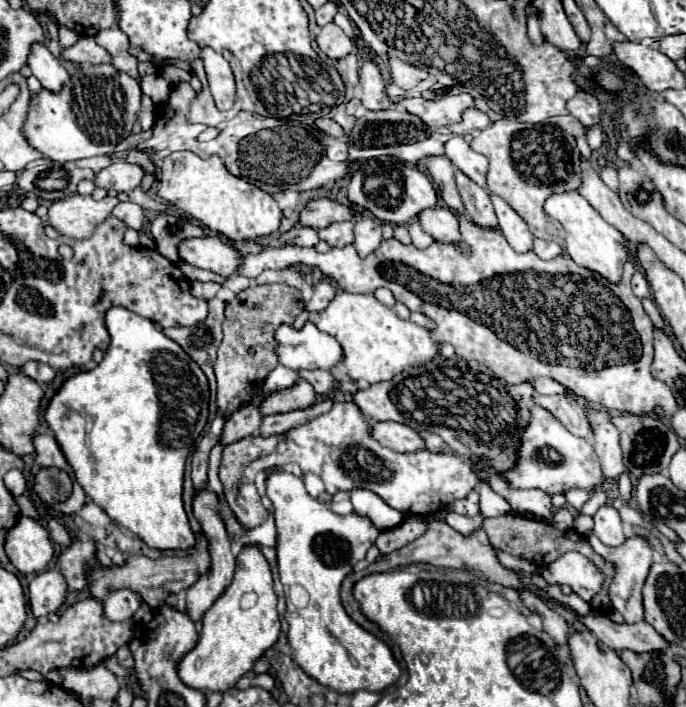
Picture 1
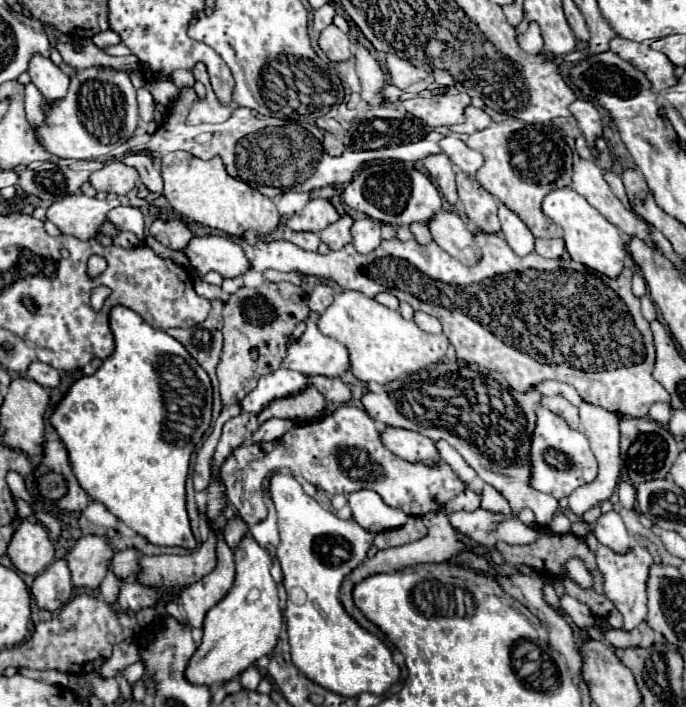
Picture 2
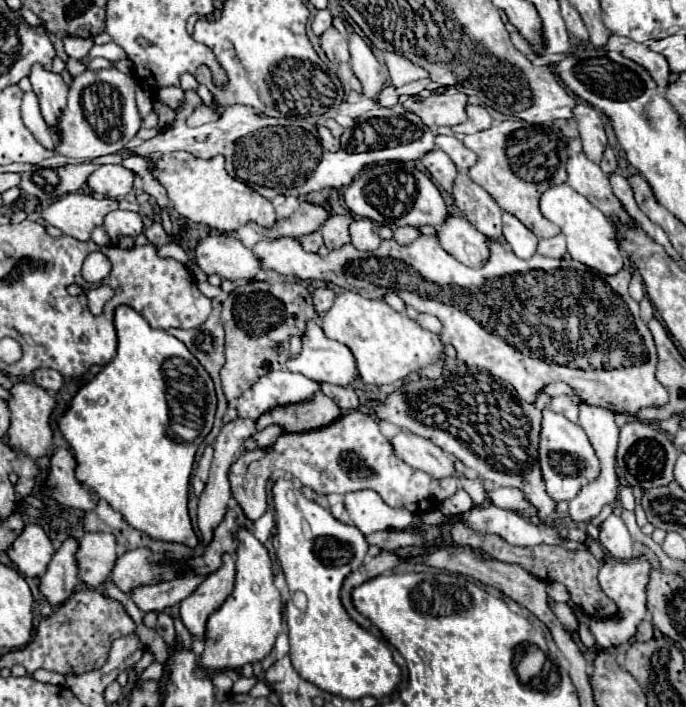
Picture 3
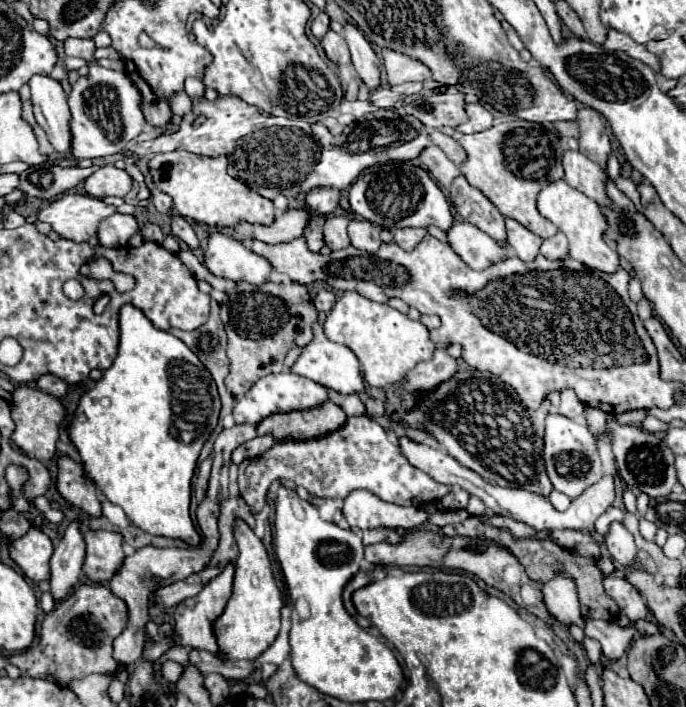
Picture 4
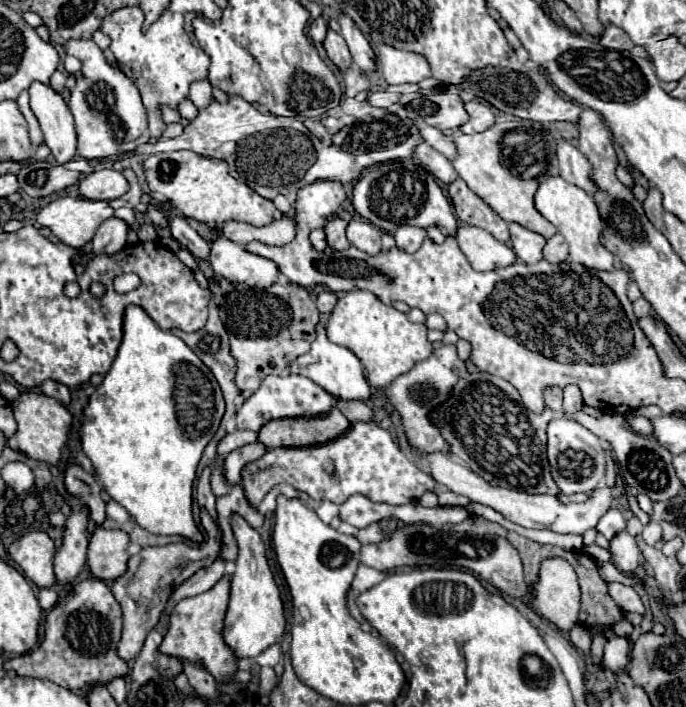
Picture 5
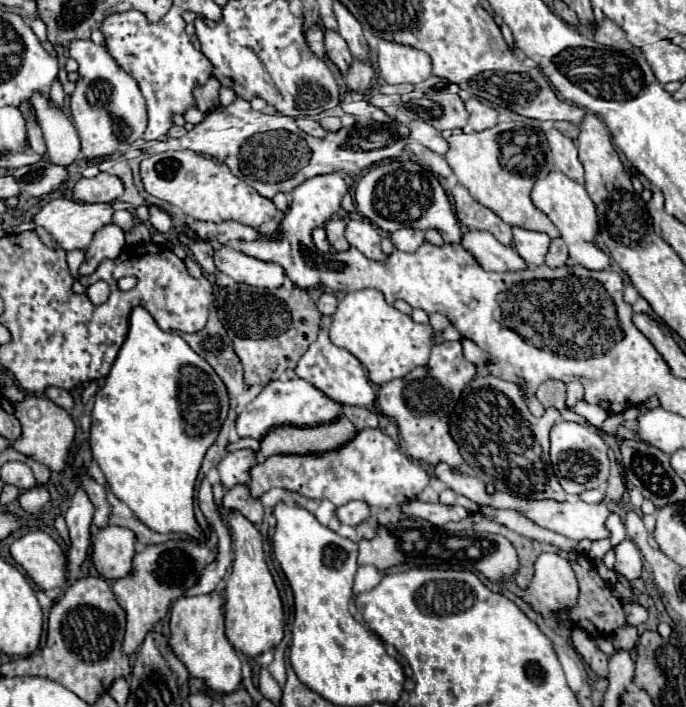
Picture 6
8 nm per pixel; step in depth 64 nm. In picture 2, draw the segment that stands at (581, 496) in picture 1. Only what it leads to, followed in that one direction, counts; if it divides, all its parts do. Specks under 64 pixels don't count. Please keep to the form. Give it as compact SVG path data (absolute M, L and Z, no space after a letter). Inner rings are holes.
M582 402L580 404L580 430L588 436L590 440L590 448L594 454L598 454L598 464L600 464L600 472L598 472L598 478L590 484L584 486L584 490L576 490L572 492L572 496L568 498L570 502L570 510L582 518L584 512L588 512L590 508L594 508L596 504L602 504L604 500L610 500L616 492L616 486L618 486L618 480L620 480L620 430L618 430L618 414L614 412L608 412L600 406L594 406L594 404L588 404L588 402Z

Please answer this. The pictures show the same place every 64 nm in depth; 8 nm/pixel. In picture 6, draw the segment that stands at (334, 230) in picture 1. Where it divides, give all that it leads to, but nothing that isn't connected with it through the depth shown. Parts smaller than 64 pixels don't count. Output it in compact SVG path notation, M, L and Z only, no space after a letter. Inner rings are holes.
M330 218L326 222L326 234L328 234L328 242L334 250L342 252L342 250L348 250L350 244L348 240L344 238L344 230L346 230L346 220L342 218Z

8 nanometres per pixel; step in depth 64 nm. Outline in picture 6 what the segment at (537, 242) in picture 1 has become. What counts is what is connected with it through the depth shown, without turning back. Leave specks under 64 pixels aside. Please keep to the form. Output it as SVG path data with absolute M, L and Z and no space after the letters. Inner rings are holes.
M556 238L556 240L552 240L550 250L546 254L546 266L548 268L560 268L566 264L568 264L568 248L566 248L562 238Z

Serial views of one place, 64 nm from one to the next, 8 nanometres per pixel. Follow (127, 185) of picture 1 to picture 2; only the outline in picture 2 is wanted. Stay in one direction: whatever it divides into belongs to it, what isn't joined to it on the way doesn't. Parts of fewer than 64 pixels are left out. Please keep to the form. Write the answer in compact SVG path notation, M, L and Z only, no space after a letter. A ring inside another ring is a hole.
M108 162L104 168L92 172L90 184L98 192L106 194L118 194L126 196L138 182L138 172L130 166L124 166L122 162Z

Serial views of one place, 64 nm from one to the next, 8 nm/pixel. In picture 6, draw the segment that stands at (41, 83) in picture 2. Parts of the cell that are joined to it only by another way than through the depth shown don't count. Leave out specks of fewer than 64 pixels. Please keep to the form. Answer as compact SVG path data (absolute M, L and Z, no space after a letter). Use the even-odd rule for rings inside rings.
M32 96L32 106L38 116L38 124L44 132L48 146L48 158L52 164L70 166L80 154L80 138L66 112L58 110L50 100Z

